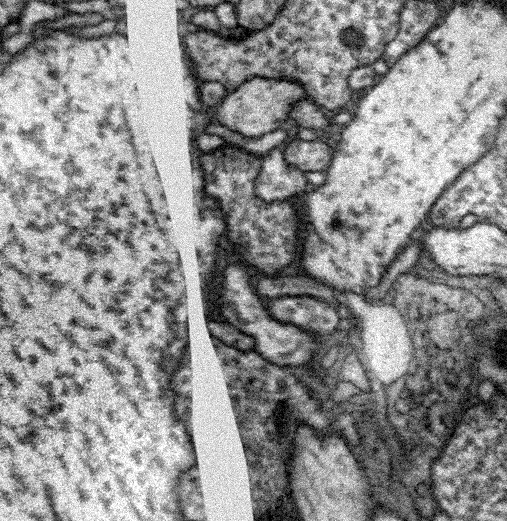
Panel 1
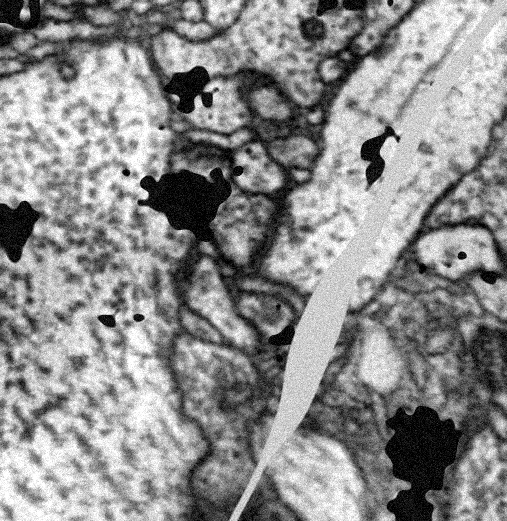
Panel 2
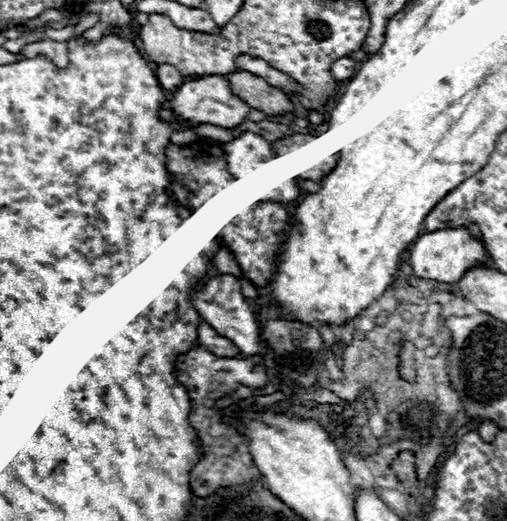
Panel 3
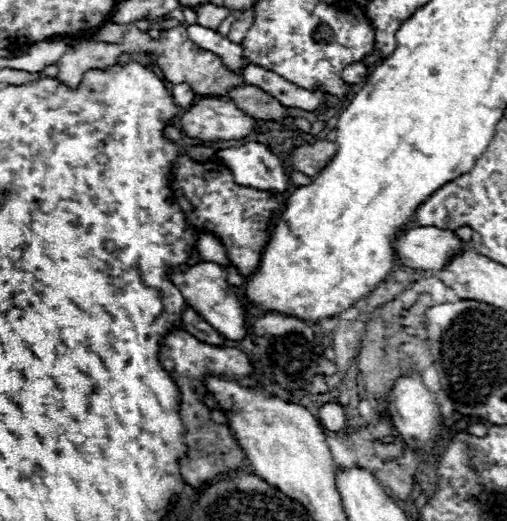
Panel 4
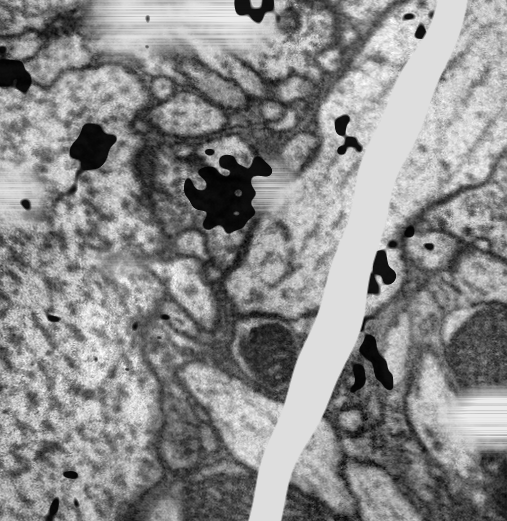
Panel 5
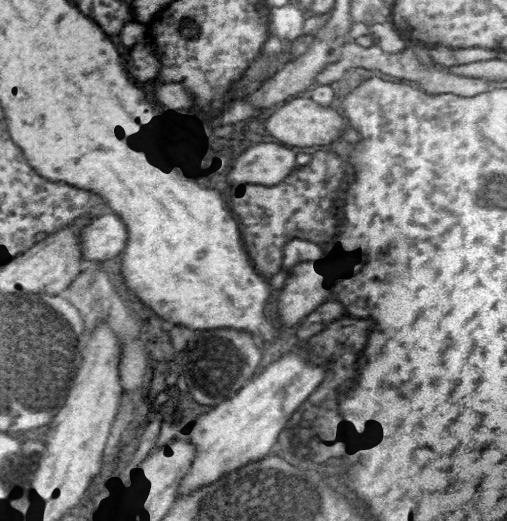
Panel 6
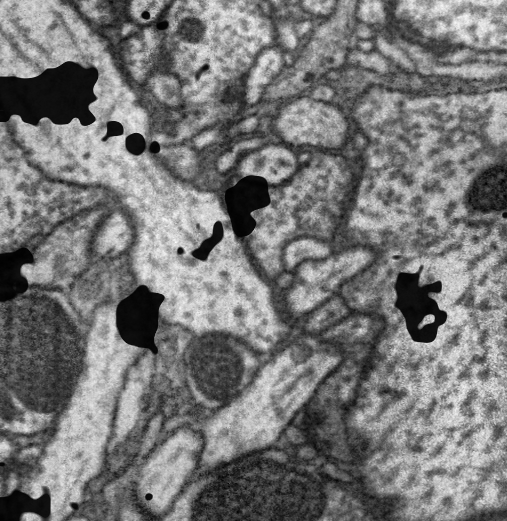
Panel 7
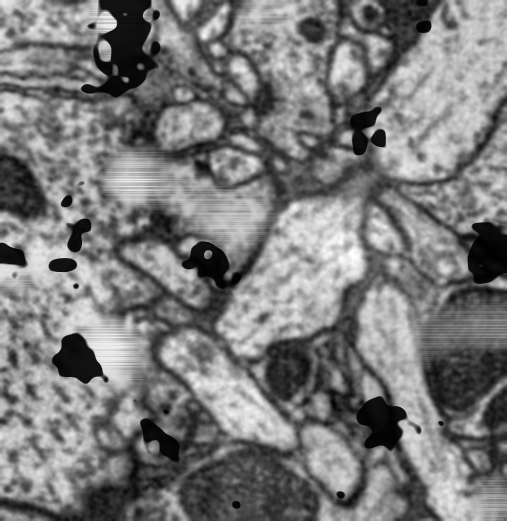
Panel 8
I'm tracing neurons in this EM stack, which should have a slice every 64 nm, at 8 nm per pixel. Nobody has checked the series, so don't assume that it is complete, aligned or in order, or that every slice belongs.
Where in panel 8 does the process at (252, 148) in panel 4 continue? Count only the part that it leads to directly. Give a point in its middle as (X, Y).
(232, 167)

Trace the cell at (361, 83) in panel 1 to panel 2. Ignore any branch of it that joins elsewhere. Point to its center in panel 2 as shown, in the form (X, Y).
(333, 69)

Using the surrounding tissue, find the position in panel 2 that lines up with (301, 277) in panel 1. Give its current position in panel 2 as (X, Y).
(268, 272)

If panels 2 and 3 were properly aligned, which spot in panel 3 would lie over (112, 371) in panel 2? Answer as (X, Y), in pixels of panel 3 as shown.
(132, 387)

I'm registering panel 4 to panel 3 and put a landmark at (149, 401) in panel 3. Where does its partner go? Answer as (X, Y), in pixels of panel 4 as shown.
(142, 393)

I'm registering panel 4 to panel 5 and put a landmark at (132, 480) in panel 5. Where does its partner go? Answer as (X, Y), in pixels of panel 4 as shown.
(147, 485)

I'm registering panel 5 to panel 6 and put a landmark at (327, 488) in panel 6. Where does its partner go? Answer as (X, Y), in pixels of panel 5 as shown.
(165, 483)

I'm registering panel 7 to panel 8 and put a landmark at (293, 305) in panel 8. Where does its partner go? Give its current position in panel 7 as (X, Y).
(213, 305)

